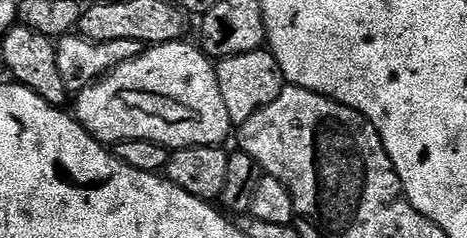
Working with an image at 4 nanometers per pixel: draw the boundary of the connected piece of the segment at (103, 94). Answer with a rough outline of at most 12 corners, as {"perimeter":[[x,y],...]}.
{"perimeter":[[148,46],[73,99],[104,145],[226,144],[216,64]]}

